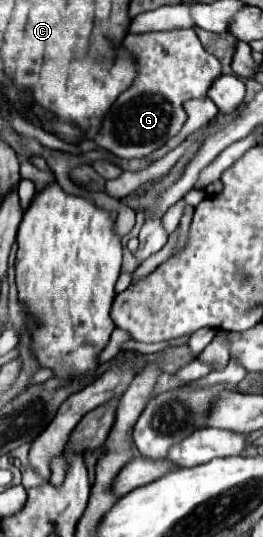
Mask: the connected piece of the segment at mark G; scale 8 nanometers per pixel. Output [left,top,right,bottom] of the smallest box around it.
[96,29,222,159]

